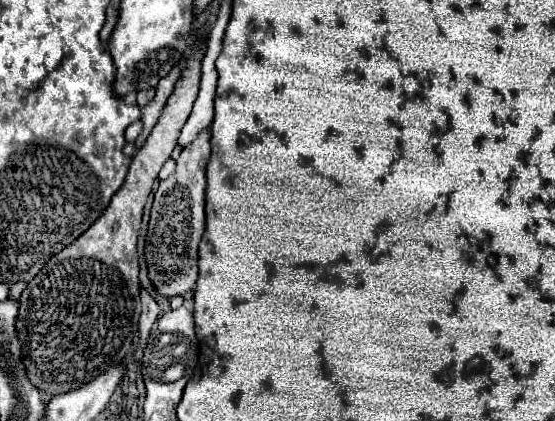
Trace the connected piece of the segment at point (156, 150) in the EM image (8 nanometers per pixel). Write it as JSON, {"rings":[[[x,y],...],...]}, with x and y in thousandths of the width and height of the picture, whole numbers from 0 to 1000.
{"rings":[[[355,97],[290,278],[272,306],[261,344],[240,373],[225,435],[204,463],[186,511],[124,587],[88,615],[34,705],[38,739],[31,753],[31,796],[38,796],[41,815],[45,876],[52,905],[85,943],[132,929],[168,905],[175,891],[196,881],[200,867],[214,867],[240,824],[240,796],[247,796],[254,748],[247,558],[258,492],[283,411],[319,344],[326,302],[344,273],[344,254],[359,221],[366,131],[369,97]]]}

